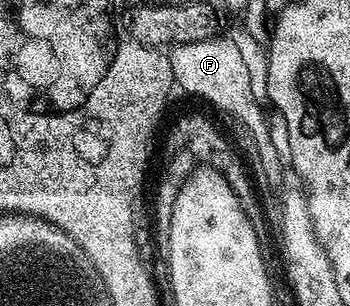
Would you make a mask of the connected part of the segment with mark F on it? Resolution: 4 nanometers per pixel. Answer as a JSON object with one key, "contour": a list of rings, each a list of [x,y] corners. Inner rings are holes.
{"contour":[[[225,35],[203,40],[200,43],[182,43],[171,46],[168,61],[172,65],[172,80],[180,84],[192,97],[201,97],[209,101],[216,109],[221,109],[228,117],[233,117],[256,144],[256,153],[260,156],[260,165],[270,177],[282,173],[278,161],[278,151],[271,142],[269,118],[260,110],[260,101],[252,90],[252,73],[244,53]]]}

